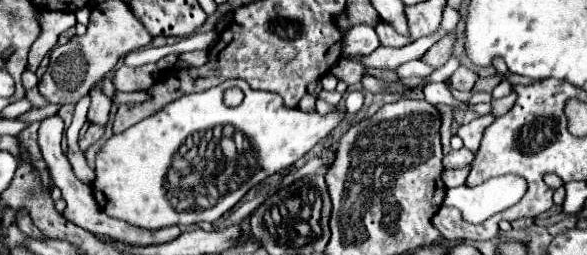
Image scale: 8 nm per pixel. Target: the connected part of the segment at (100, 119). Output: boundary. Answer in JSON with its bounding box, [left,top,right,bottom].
[88,89,112,127]

